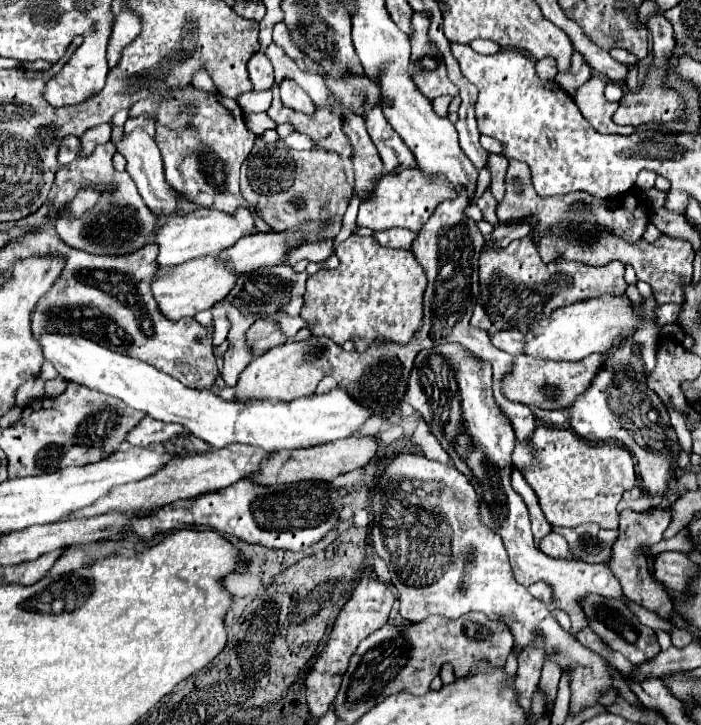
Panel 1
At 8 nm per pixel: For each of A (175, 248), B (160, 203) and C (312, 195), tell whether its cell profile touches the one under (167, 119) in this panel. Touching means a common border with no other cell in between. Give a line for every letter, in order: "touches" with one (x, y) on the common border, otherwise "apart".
A: touches (232, 214)
B: touches (161, 157)
C: touches (256, 208)

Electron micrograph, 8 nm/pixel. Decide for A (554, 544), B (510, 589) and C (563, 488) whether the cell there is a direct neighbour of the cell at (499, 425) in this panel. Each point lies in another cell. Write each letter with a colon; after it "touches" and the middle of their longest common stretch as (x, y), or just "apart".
A: touches (550, 555)
B: touches (489, 526)
C: touches (511, 452)

